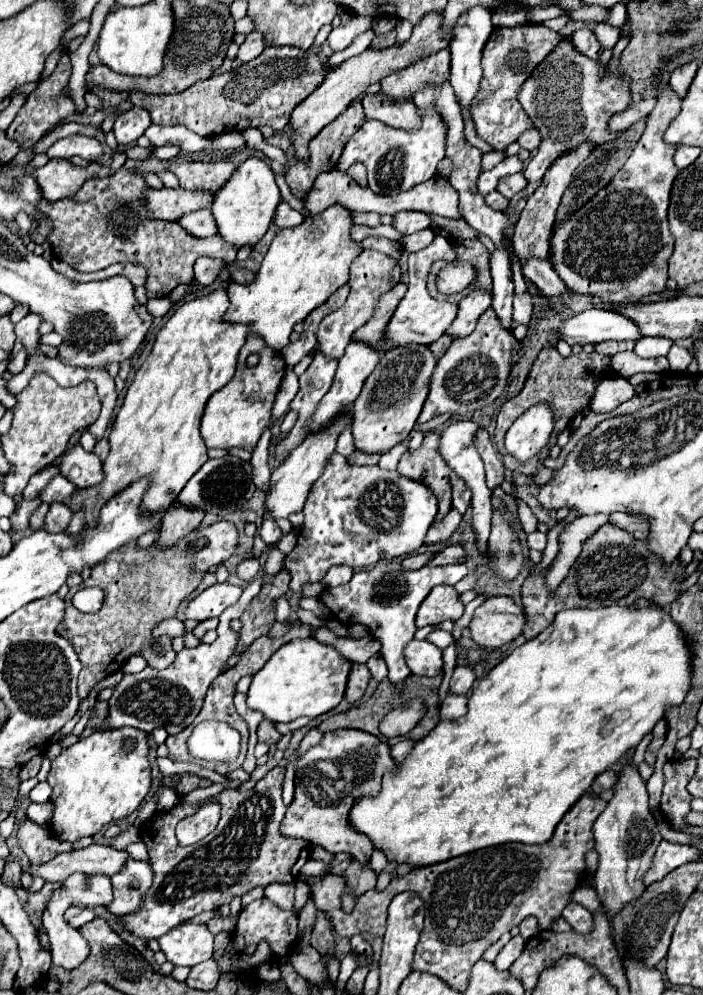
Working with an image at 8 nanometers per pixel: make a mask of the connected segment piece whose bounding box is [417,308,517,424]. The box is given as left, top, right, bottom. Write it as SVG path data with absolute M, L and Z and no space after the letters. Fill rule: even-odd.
M489 308L477 322L477 328L473 330L473 334L461 340L455 340L445 352L445 356L439 358L437 368L431 374L429 394L417 422L423 424L443 412L465 416L469 412L475 412L493 404L505 390L505 384L511 372L509 356L511 356L513 344L517 344L515 336L501 328L493 308Z

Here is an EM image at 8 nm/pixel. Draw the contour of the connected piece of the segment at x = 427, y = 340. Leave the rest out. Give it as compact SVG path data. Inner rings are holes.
M435 236L435 240L427 248L409 254L409 260L407 260L407 266L409 266L407 268L407 272L409 272L407 294L401 298L397 310L393 312L393 316L391 316L391 320L389 320L385 332L383 332L383 342L379 342L379 344L373 346L375 350L385 352L389 348L397 348L397 346L405 346L405 344L429 346L435 340L439 340L441 334L449 328L449 324L457 316L457 306L431 298L429 292L427 292L427 286L425 286L431 264L435 260L445 260L445 258L455 258L455 252L453 252L453 244L447 238L443 238L443 236Z

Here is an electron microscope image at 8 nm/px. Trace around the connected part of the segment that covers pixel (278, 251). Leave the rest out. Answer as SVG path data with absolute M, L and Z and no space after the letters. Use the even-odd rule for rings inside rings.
M333 206L313 218L305 218L297 228L279 230L253 284L229 284L227 296L231 306L223 314L223 322L247 324L249 334L259 336L269 348L281 350L287 346L293 326L303 322L311 310L321 306L349 280L349 264L363 250L361 244L351 240L351 226L351 212Z

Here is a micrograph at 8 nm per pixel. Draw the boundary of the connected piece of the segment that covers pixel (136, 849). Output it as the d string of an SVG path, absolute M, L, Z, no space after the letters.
M141 840L129 844L129 846L127 846L127 854L133 856L135 860L143 860L143 862L147 860L147 848L145 848L145 844L143 844Z

